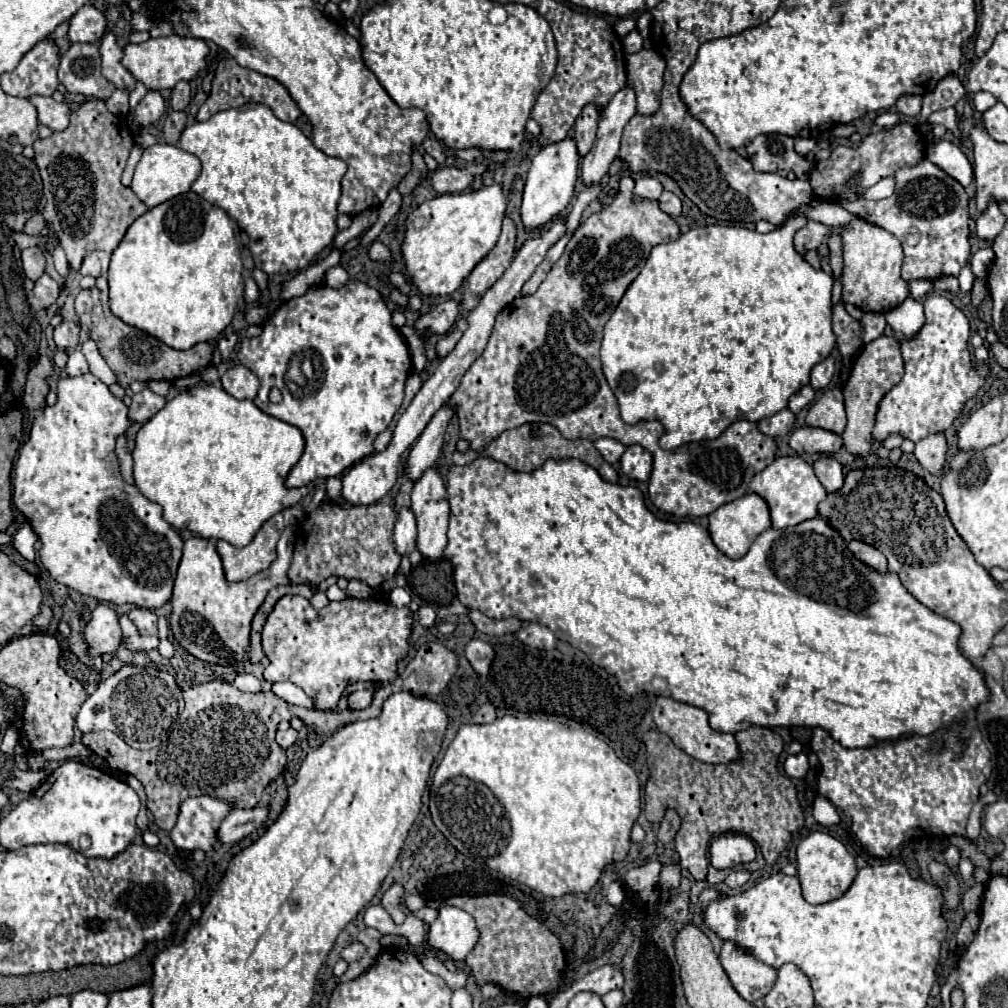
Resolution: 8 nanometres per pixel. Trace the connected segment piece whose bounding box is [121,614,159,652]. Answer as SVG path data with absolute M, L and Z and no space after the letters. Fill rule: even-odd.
M127 614L121 616L121 630L123 630L123 636L125 636L123 644L127 646L127 650L129 650L129 648L135 648L135 650L131 650L131 652L147 652L147 650L159 646L159 638L143 636L143 634L137 630L135 622L133 622ZM137 646L147 646L147 648L137 648Z

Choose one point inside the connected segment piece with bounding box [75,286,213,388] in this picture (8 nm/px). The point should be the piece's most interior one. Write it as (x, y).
(133, 355)

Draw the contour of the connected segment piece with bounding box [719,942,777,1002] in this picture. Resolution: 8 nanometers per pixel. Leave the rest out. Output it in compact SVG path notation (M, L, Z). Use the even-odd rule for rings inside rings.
M723 942L719 962L727 972L737 994L747 1002L755 1002L763 998L775 984L777 978L775 968L767 968L767 964L759 964L759 960L735 948L735 944L731 942Z

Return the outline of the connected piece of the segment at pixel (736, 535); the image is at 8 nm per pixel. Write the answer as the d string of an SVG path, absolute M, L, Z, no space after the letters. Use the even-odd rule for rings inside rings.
M745 494L729 504L719 506L711 516L709 516L709 534L713 544L727 554L729 558L741 558L747 554L749 546L753 544L753 540L765 532L767 528L771 528L771 520L769 520L769 508L765 504L765 500L761 496L755 494Z

